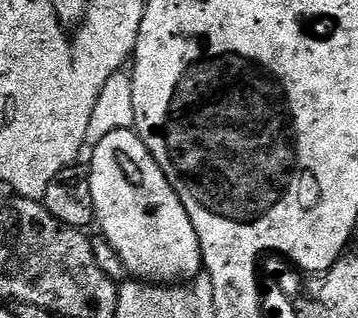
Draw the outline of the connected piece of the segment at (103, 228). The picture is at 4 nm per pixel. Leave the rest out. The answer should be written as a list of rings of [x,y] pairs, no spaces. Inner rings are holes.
[[[119,129],[115,132],[110,132],[102,143],[93,147],[91,151],[92,160],[88,164],[88,179],[91,184],[91,195],[94,199],[95,208],[95,223],[100,226],[99,231],[111,245],[114,252],[121,258],[122,264],[125,266],[127,273],[133,279],[143,280],[149,284],[180,284],[187,280],[195,279],[196,275],[201,273],[202,259],[200,256],[200,241],[194,232],[194,224],[190,224],[190,216],[186,216],[186,208],[182,208],[182,200],[178,200],[178,196],[174,192],[174,188],[166,180],[166,176],[162,172],[162,168],[158,168],[158,164],[154,160],[154,156],[150,156],[150,152],[146,148],[146,144],[141,140],[135,129]]]

